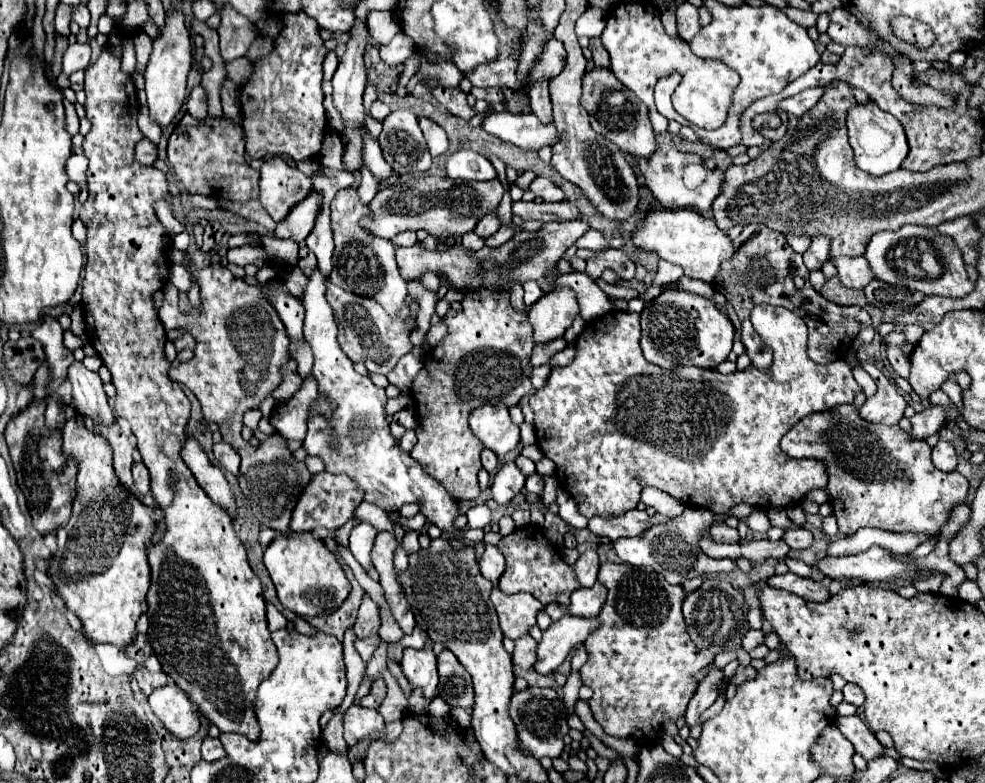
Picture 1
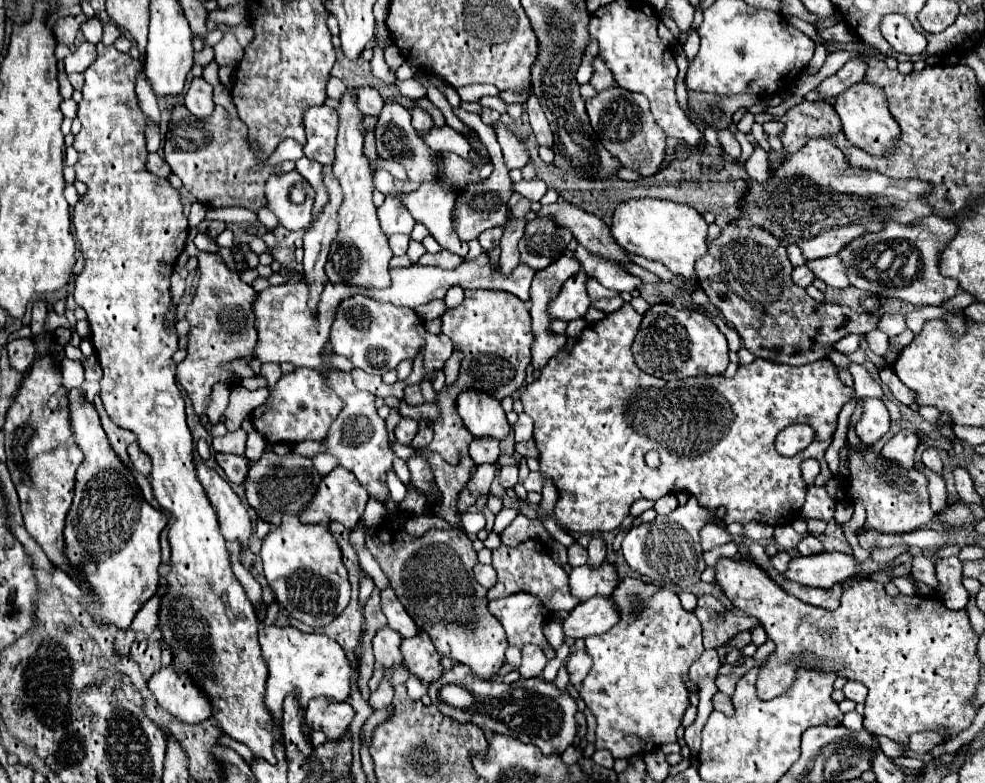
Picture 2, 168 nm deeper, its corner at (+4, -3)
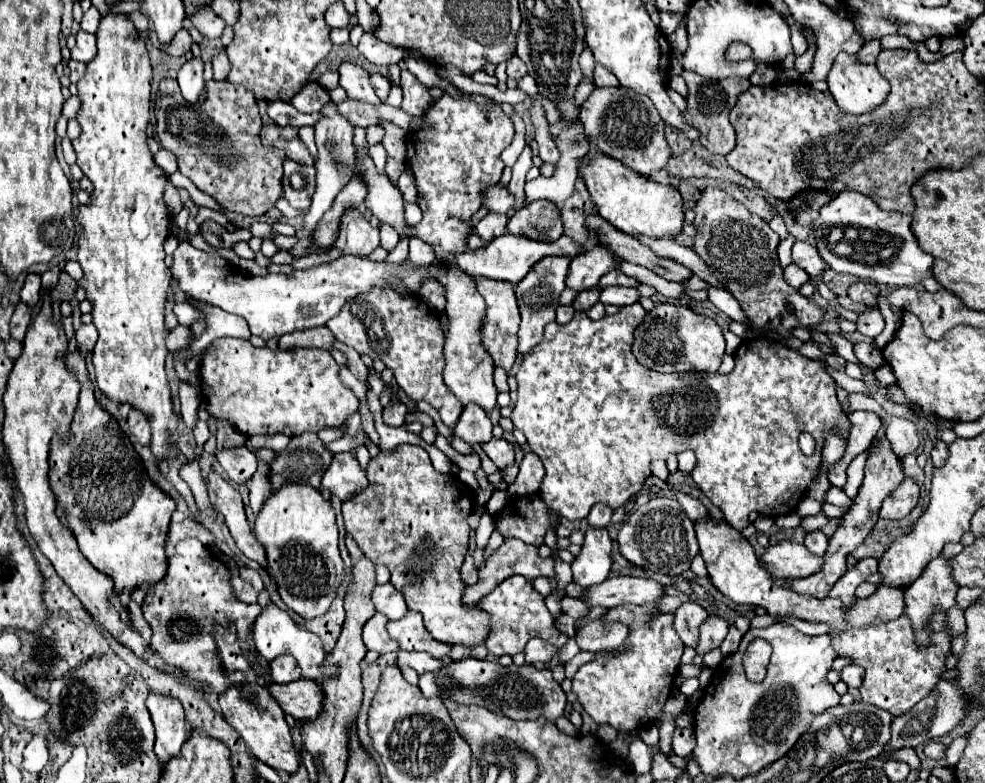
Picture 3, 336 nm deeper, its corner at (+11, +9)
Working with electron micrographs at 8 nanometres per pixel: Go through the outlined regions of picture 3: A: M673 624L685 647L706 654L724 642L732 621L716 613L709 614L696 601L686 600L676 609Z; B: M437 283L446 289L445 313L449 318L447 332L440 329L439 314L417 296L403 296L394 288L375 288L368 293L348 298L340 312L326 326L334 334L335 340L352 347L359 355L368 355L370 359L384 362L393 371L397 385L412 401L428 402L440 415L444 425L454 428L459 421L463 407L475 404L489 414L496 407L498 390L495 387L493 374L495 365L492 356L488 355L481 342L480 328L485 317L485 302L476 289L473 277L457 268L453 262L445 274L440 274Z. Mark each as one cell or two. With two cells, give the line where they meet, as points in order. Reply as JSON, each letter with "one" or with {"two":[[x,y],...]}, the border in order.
{"A":{"two":[[709,614],[699,625],[699,638],[695,650]]},"B":{"two":[[445,333],[442,345],[444,358],[442,379],[445,386],[463,406]]}}

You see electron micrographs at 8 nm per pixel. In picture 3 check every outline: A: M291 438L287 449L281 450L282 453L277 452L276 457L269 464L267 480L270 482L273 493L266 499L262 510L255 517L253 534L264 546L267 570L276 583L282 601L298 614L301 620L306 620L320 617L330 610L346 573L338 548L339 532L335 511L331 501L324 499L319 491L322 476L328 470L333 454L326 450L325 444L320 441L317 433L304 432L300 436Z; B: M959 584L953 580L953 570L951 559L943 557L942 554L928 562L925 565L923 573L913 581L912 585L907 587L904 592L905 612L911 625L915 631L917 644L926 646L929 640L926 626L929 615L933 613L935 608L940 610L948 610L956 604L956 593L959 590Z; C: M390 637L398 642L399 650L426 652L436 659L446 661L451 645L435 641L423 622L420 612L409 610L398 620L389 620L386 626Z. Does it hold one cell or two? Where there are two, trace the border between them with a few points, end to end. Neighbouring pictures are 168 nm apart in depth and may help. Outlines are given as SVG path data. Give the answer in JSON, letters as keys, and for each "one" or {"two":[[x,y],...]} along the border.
{"A":{"two":[[318,490],[305,483],[288,483],[273,492]]},"B":"one","C":"one"}

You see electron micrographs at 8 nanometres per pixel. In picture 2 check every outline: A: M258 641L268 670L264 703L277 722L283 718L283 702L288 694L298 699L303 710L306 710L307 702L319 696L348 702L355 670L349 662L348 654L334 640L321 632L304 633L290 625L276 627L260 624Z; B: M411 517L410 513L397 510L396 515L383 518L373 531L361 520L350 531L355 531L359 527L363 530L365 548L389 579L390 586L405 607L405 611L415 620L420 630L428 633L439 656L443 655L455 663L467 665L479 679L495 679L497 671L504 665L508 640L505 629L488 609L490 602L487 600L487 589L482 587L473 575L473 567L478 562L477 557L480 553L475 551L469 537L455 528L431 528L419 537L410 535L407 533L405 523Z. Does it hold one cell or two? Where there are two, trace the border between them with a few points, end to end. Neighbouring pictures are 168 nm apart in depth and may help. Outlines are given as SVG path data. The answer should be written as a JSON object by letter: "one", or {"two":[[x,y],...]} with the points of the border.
{"A":"one","B":"one"}

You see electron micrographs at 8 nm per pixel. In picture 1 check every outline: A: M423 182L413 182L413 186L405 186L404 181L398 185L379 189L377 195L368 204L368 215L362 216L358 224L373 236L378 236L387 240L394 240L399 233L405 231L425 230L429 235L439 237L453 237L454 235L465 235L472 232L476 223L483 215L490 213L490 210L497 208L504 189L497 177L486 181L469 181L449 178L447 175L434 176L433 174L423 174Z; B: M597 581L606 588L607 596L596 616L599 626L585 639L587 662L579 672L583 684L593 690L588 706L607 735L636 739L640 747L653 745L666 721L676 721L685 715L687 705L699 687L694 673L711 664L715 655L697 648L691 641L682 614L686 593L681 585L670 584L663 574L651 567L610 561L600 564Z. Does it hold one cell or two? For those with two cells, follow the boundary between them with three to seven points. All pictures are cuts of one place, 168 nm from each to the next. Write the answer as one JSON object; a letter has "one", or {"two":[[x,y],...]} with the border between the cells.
{"A":"one","B":"one"}

